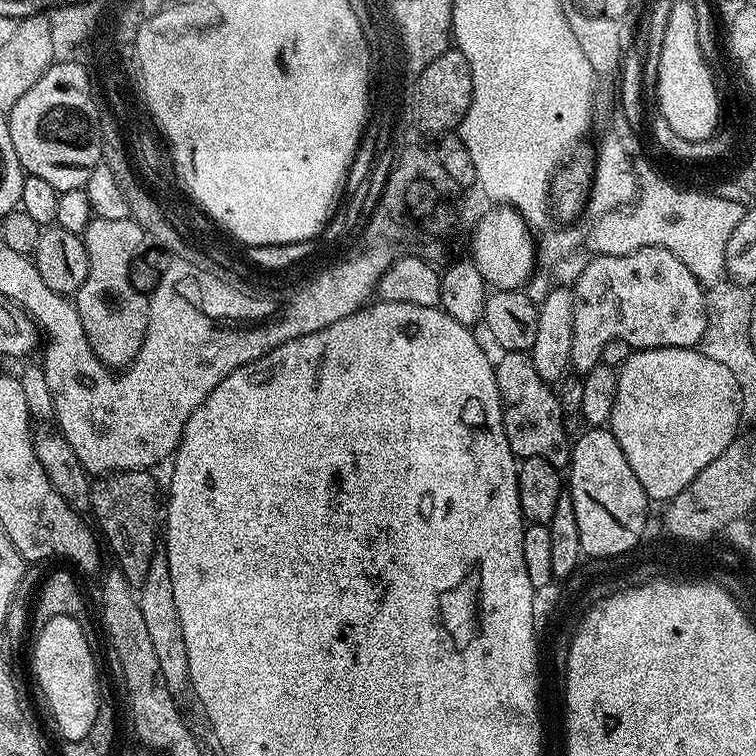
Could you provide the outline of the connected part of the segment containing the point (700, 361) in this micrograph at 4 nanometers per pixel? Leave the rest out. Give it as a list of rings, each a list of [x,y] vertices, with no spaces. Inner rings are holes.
[[[641,348],[633,351],[629,359],[618,368],[618,394],[614,398],[610,430],[614,438],[618,438],[618,446],[622,446],[622,454],[626,454],[626,462],[630,462],[630,470],[634,470],[638,482],[642,482],[642,490],[646,490],[649,501],[667,502],[674,499],[677,491],[683,488],[687,481],[693,480],[707,464],[714,462],[718,454],[722,454],[726,446],[732,444],[734,434],[741,431],[740,420],[742,421],[742,401],[740,387],[734,374],[730,374],[730,370],[722,366],[722,362],[714,362],[714,358],[710,358],[705,352],[696,348]]]

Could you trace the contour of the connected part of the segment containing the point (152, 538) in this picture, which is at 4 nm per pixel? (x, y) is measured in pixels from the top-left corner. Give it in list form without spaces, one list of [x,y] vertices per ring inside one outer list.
[[[148,470],[114,472],[99,477],[92,486],[91,519],[96,519],[95,527],[99,535],[108,539],[108,548],[116,558],[115,567],[133,586],[146,582],[150,558],[154,558],[158,551],[156,523],[162,520],[162,492],[156,489],[156,480],[152,475]]]

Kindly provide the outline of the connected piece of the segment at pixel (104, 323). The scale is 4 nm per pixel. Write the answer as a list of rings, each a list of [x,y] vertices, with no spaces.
[[[93,217],[82,234],[87,246],[90,270],[86,282],[74,293],[74,303],[82,318],[88,344],[102,363],[123,370],[140,353],[148,329],[150,300],[132,285],[132,264],[146,240],[145,231],[132,218],[98,219]]]

